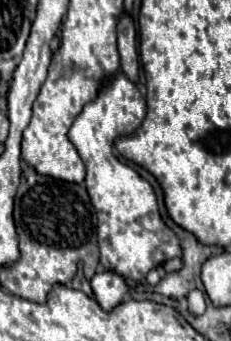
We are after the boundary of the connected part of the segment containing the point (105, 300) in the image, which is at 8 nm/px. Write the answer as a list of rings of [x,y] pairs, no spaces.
[[[113,271],[95,273],[95,277],[91,279],[91,287],[103,311],[113,311],[119,303],[125,301],[125,295],[129,293],[125,279]]]

